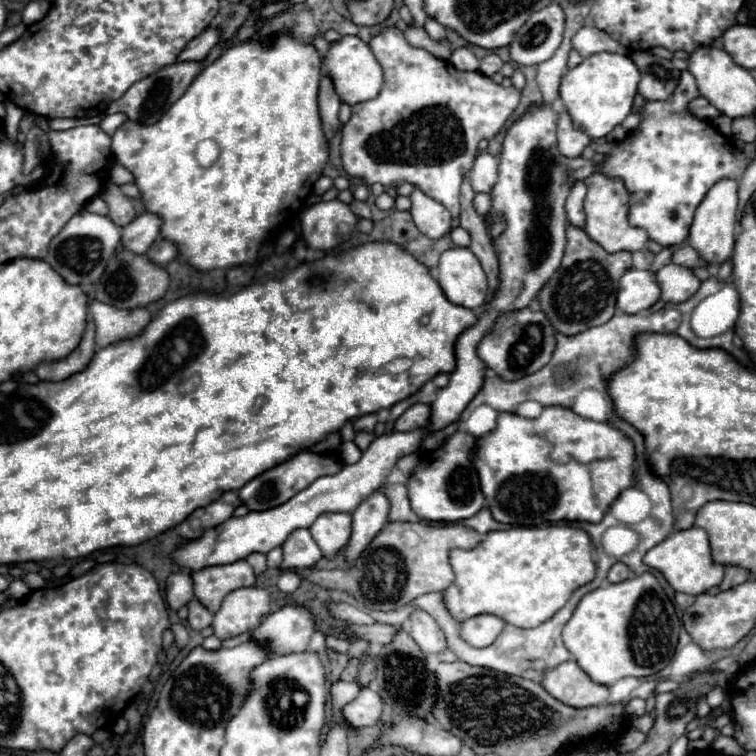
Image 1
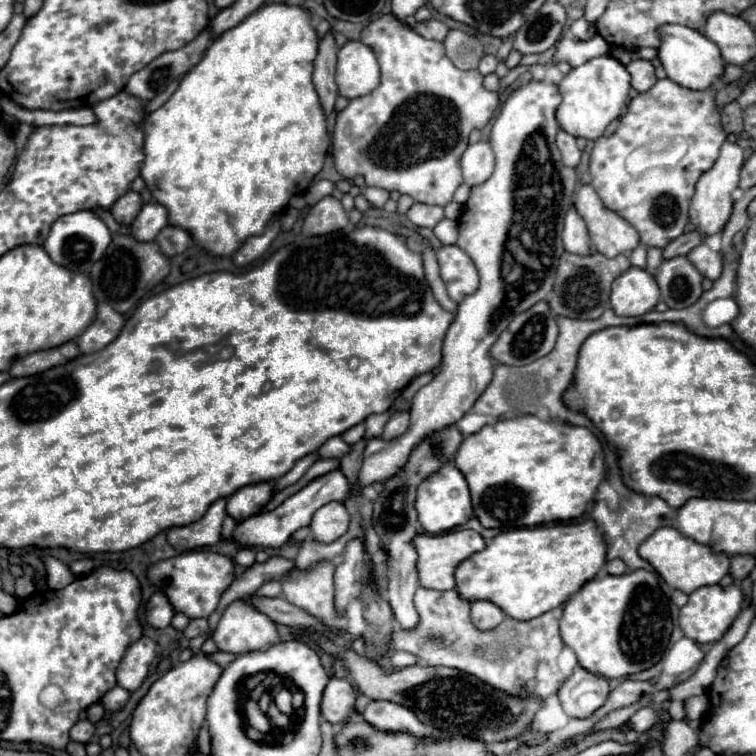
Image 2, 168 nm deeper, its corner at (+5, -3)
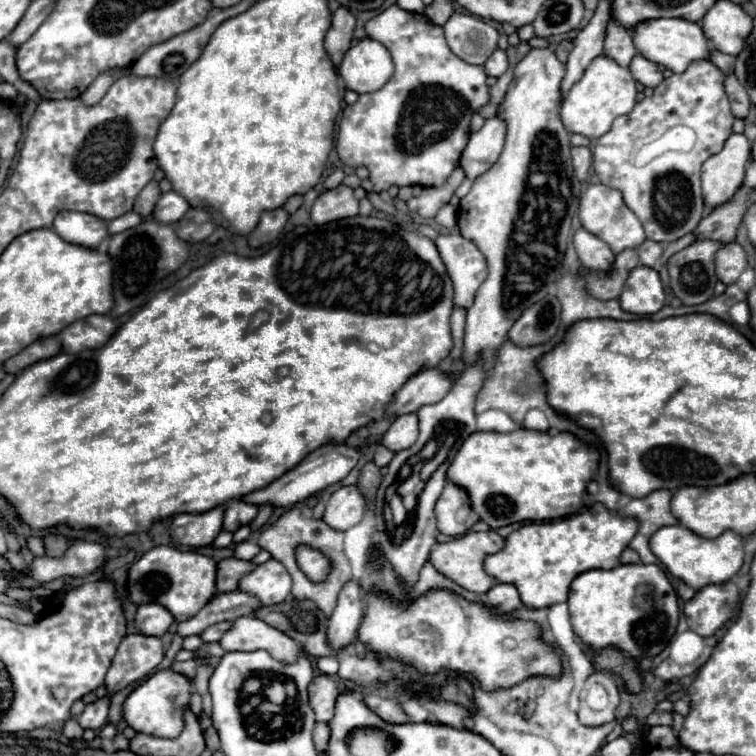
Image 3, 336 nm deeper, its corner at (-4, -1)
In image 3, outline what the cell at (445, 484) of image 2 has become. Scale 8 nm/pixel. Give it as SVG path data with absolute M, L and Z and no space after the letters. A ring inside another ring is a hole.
M449 481L435 503L437 529L443 535L463 535L471 529L473 523L479 521L479 515L473 511L469 495L463 487Z

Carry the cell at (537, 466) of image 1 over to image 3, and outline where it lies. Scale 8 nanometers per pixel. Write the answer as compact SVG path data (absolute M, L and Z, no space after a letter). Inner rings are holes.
M519 427L511 433L485 431L473 433L463 441L447 471L447 479L461 485L469 493L473 511L479 513L481 521L485 521L491 529L499 529L511 523L549 521L577 513L583 507L583 495L587 491L587 485L599 467L599 457L599 451L585 449L585 443L581 443L569 431L557 435L525 427Z

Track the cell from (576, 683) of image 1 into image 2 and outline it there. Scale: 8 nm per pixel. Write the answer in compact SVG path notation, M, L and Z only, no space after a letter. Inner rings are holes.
M578 667L560 687L558 697L568 717L586 719L598 711L610 693L610 685L602 675Z

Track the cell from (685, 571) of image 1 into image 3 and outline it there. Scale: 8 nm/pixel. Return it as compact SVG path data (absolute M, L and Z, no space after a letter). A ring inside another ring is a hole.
M671 525L653 533L649 547L673 577L685 581L693 589L711 583L725 583L735 577L743 565L743 541L733 531L725 531L717 539L703 539L683 525Z

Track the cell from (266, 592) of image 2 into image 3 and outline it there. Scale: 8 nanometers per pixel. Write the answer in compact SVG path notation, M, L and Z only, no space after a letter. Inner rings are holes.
M269 559L239 581L239 591L255 595L263 605L277 605L291 593L291 577L279 561Z

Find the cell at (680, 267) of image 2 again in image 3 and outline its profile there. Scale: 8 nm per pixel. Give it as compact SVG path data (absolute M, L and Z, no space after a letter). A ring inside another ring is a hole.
M717 241L691 243L669 259L671 291L683 305L699 305L713 297L713 287L717 283L713 255L719 245Z

